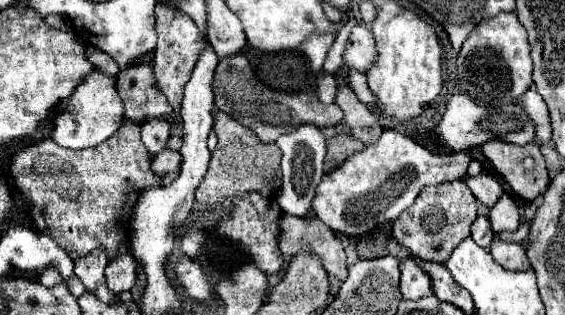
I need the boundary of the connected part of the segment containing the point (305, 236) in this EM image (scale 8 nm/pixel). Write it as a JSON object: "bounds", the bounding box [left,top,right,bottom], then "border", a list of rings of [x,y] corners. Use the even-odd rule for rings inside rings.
{"bounds":[279,213,347,281],"border":[[[283,213],[279,217],[279,249],[289,259],[289,255],[295,255],[299,251],[311,251],[319,255],[329,275],[337,277],[339,281],[345,281],[347,277],[347,259],[345,251],[341,247],[339,237],[319,219],[313,223],[301,221],[301,217],[293,217],[289,213]]]}

